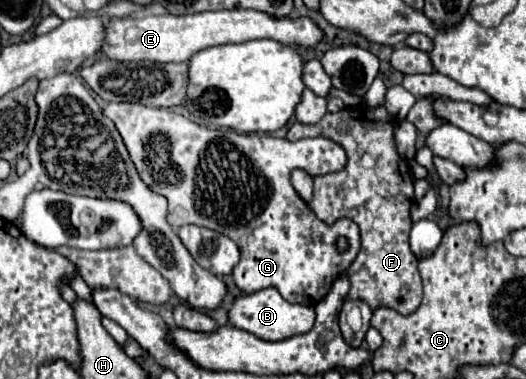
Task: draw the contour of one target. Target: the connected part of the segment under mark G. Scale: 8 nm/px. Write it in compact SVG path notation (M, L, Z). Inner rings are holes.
M131 102L107 104L103 114L115 122L141 180L169 200L169 224L173 228L187 224L203 226L229 236L239 246L241 260L233 268L233 280L241 292L251 294L263 288L275 288L287 302L315 306L327 296L335 278L339 278L357 258L361 248L357 224L348 218L341 218L331 226L321 222L295 192L289 178L291 170L295 168L303 168L311 176L341 170L347 158L343 148L333 140L319 136L289 142L269 134L237 134L225 128L207 128L195 124L185 116L169 112L167 108ZM339 236L349 240L349 248L345 252L337 250Z

